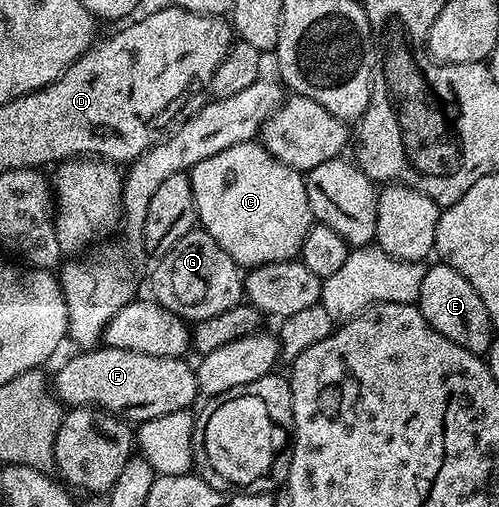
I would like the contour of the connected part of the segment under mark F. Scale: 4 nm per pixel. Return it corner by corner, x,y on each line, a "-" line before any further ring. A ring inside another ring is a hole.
105,345
74,354
78,355
72,356
52,379
57,398
67,408
101,407
111,415
141,425
149,419
193,408
194,398
199,398
195,368
191,364
189,367
185,358
148,357

